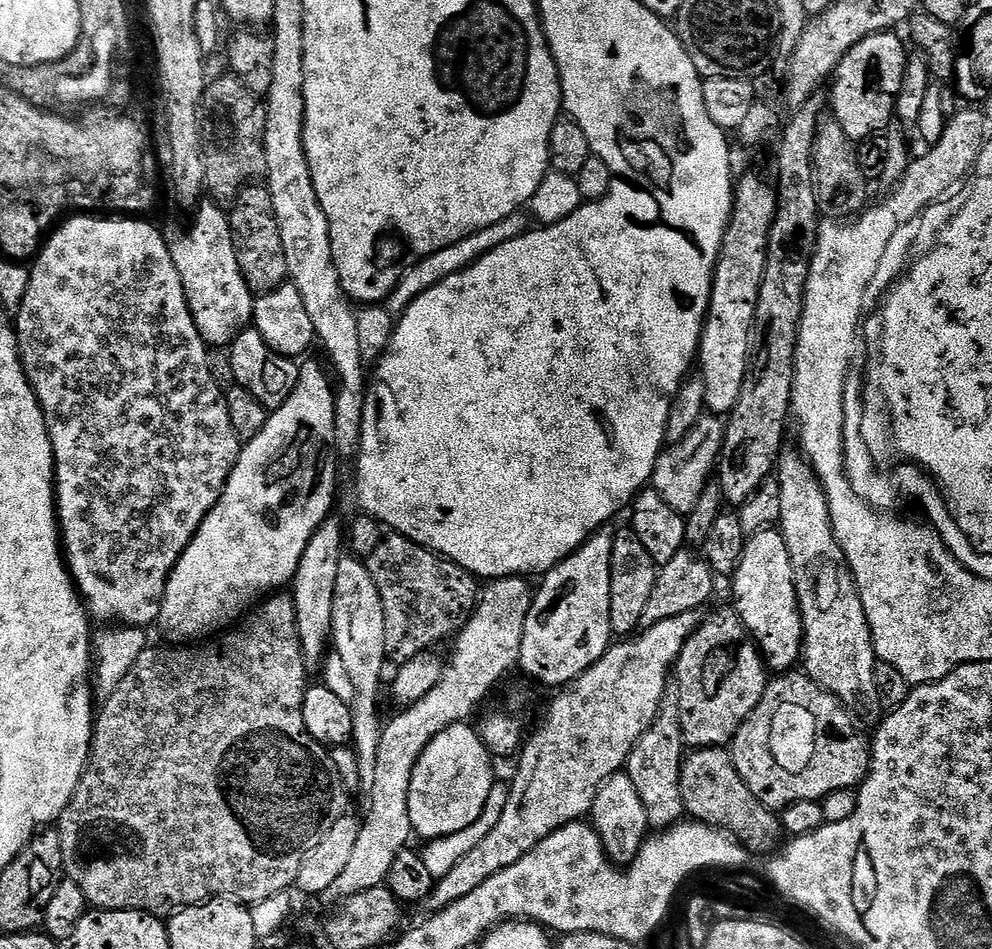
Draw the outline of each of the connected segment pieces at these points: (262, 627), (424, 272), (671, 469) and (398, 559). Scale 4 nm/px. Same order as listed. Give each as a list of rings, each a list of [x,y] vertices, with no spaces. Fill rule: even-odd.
[[[284,594],[269,595],[243,623],[233,627],[231,630],[225,631],[223,634],[217,635],[215,638],[209,639],[207,642],[200,642],[195,646],[163,646],[164,648],[149,646],[138,658],[135,666],[126,674],[120,687],[114,689],[112,693],[106,696],[104,709],[101,712],[99,709],[98,715],[94,720],[92,753],[88,756],[88,766],[84,769],[82,778],[78,782],[78,790],[73,794],[72,800],[66,806],[66,810],[60,815],[58,821],[58,831],[62,838],[64,875],[67,879],[73,880],[81,888],[82,894],[86,894],[88,903],[93,909],[110,912],[143,912],[149,916],[168,918],[171,917],[172,913],[179,912],[182,908],[189,908],[195,904],[204,904],[208,900],[218,900],[221,898],[231,898],[245,906],[258,905],[263,900],[271,898],[271,896],[287,893],[295,885],[298,878],[298,870],[302,870],[302,858],[306,858],[306,854],[310,854],[310,850],[314,850],[314,846],[318,846],[318,842],[322,842],[322,838],[326,834],[330,834],[330,826],[334,826],[334,822],[338,822],[338,818],[342,818],[349,811],[348,800],[350,800],[350,794],[342,786],[342,778],[338,778],[338,770],[334,766],[329,749],[318,743],[314,738],[310,738],[310,730],[306,730],[306,722],[302,722],[304,691],[310,687],[310,679],[308,680],[309,665],[304,658],[302,642],[300,641],[300,631],[296,628],[295,599],[291,595],[280,595]]]
[[[523,211],[510,214],[502,222],[494,222],[494,226],[486,226],[486,230],[478,230],[474,234],[462,238],[462,242],[454,242],[450,246],[422,258],[417,264],[413,264],[411,268],[407,268],[404,271],[404,276],[396,283],[394,290],[387,298],[386,307],[389,314],[392,317],[399,318],[414,301],[422,298],[422,294],[426,294],[426,290],[438,286],[438,282],[466,270],[470,265],[475,264],[477,260],[481,260],[483,256],[493,252],[498,246],[524,235],[530,228],[530,224],[528,224],[529,217],[527,215],[524,217],[524,215]]]
[[[705,414],[698,426],[694,426],[694,430],[690,430],[690,434],[682,438],[682,442],[665,447],[661,452],[650,484],[655,492],[662,494],[662,499],[668,505],[674,506],[674,510],[681,514],[694,510],[694,502],[698,502],[702,490],[710,482],[711,476],[708,475],[717,471],[720,452],[724,449],[725,427],[725,421],[721,417]]]
[[[385,535],[382,546],[370,554],[366,563],[370,578],[374,578],[374,586],[378,586],[378,594],[382,598],[382,610],[386,618],[387,659],[397,666],[418,658],[424,652],[432,652],[435,644],[440,644],[443,640],[451,641],[468,623],[480,602],[482,588],[481,585],[476,585],[479,584],[477,577],[452,560],[439,556],[431,548],[423,548],[405,536]]]

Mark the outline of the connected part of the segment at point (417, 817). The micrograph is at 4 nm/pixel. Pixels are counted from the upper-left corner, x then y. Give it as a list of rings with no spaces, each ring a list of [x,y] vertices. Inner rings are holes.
[[[471,723],[455,724],[435,736],[422,750],[418,766],[410,778],[410,822],[417,837],[432,841],[457,834],[478,819],[486,806],[494,781],[494,757]]]

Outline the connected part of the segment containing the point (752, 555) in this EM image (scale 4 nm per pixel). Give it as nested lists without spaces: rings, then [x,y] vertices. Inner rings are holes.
[[[779,530],[754,532],[747,537],[742,562],[738,562],[736,575],[731,577],[732,596],[736,613],[744,624],[744,629],[752,637],[765,665],[773,673],[784,674],[801,663],[804,650],[804,623],[800,617],[800,603],[794,584],[794,570],[790,562],[790,550],[786,550],[784,535]]]

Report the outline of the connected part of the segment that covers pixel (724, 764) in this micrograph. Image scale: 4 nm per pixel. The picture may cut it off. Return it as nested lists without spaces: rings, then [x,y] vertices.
[[[727,747],[689,751],[680,771],[680,785],[685,813],[693,821],[708,824],[712,828],[727,829],[753,853],[762,851],[767,840],[776,840],[782,836],[781,817],[773,809],[760,803],[758,798],[754,798],[754,794],[750,794]]]

